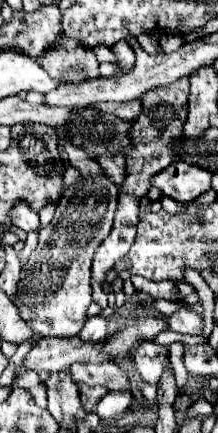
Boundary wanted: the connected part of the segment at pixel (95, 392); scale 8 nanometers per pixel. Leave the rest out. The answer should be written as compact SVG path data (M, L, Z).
M79 384L79 398L81 398L81 406L83 410L89 414L91 410L95 410L95 404L107 394L109 390L105 386L85 386L85 384Z

